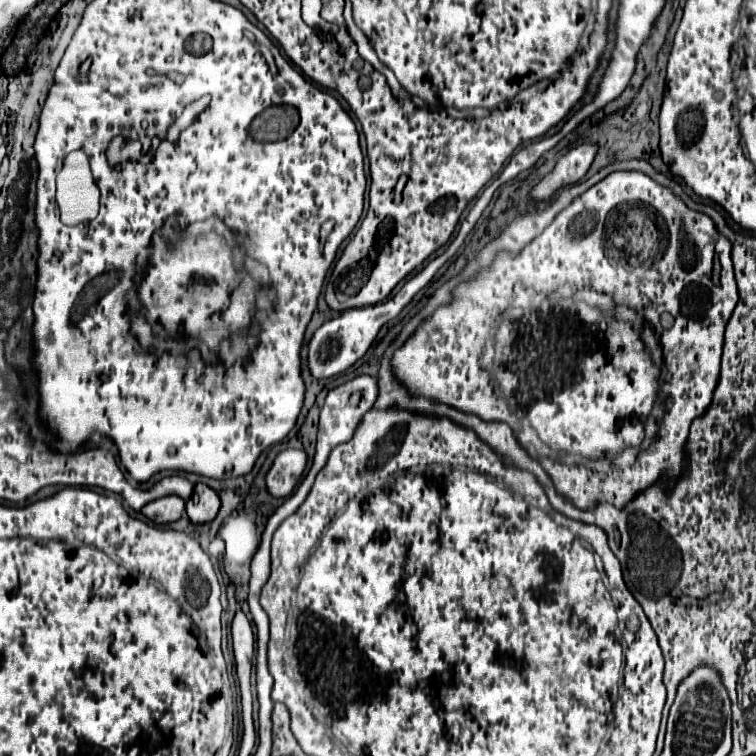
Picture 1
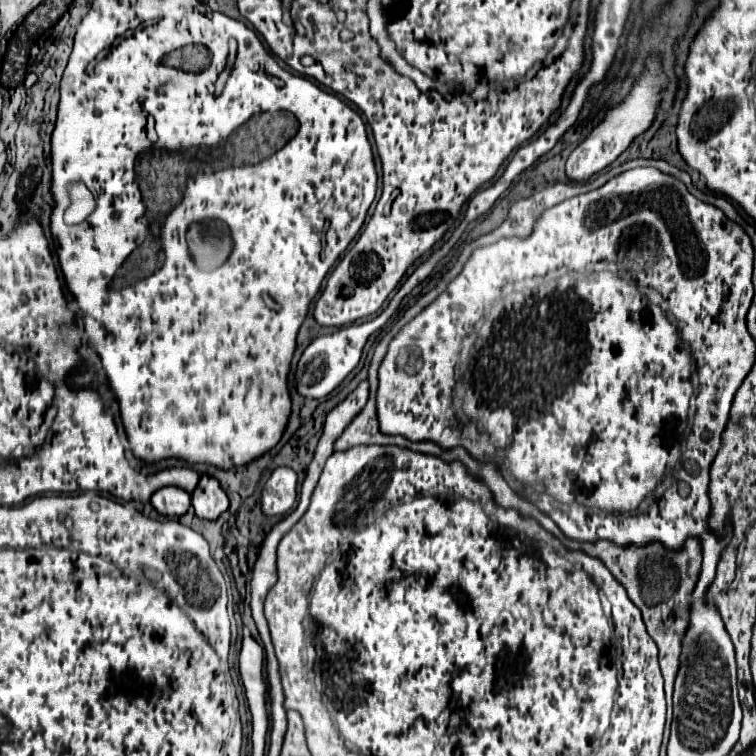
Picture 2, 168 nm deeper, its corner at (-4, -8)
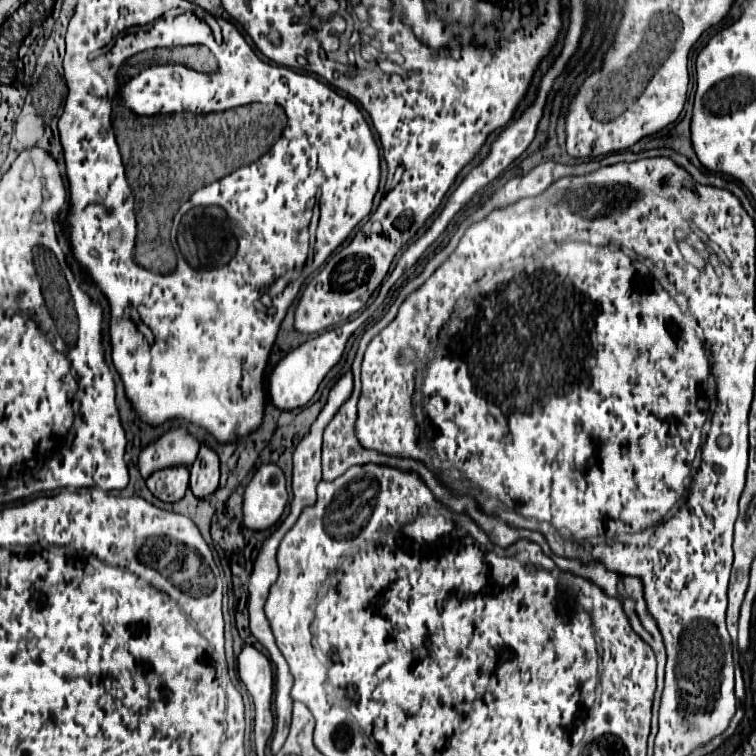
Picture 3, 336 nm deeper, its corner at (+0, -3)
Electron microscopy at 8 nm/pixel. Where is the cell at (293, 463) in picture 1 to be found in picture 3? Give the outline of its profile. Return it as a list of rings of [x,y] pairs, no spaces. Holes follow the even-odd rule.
[[[261,465],[243,491],[243,525],[251,531],[273,527],[287,505],[286,478],[277,465]]]

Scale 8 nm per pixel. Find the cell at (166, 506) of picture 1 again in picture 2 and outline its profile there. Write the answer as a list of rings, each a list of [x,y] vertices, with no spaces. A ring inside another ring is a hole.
[[[167,486],[167,488],[161,488],[157,490],[153,496],[151,496],[151,504],[153,508],[161,514],[161,516],[183,516],[189,506],[191,506],[191,496],[181,490],[181,488],[175,488],[175,486]]]

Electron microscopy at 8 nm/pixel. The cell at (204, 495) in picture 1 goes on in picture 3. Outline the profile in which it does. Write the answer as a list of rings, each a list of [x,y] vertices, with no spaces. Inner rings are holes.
[[[201,445],[199,455],[195,463],[191,465],[191,491],[203,499],[211,495],[219,485],[219,455],[207,447]]]

